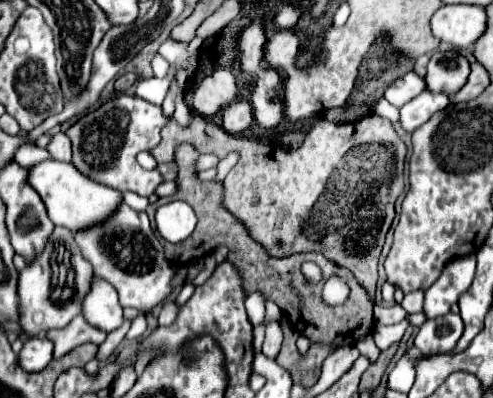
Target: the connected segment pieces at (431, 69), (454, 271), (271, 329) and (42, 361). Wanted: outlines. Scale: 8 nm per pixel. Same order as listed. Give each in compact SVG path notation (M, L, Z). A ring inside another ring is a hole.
M438 51L428 63L426 83L430 91L454 95L458 93L470 75L470 63L460 51Z
M466 255L450 261L440 279L426 291L424 313L426 319L446 315L458 297L470 287L476 273L476 255Z
M272 321L265 328L264 347L262 353L270 359L274 359L282 345L282 327L278 321Z
M32 337L30 341L24 343L18 363L26 371L42 371L50 361L54 359L54 343L46 337Z

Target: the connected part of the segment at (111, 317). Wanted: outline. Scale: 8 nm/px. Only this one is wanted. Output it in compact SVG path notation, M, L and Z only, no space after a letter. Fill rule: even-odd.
M96 275L92 277L90 289L80 303L80 309L82 309L82 317L90 325L106 333L118 329L124 321L122 307L118 303L118 293L110 283L106 283L104 279L98 279Z

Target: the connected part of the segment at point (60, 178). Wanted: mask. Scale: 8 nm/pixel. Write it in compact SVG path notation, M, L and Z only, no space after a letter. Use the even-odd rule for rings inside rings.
M54 159L34 165L30 169L28 183L42 197L52 223L62 225L74 233L86 231L88 227L98 227L98 223L106 223L106 219L110 219L124 201L120 191L100 185L92 179L86 179L84 175L80 175L80 171L72 163L62 163L62 161L54 161Z

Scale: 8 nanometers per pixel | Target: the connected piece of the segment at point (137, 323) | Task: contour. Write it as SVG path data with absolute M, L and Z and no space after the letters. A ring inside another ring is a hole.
M140 313L138 317L132 319L132 327L130 327L130 331L126 333L126 339L138 339L138 337L142 337L144 333L146 333L146 317Z

